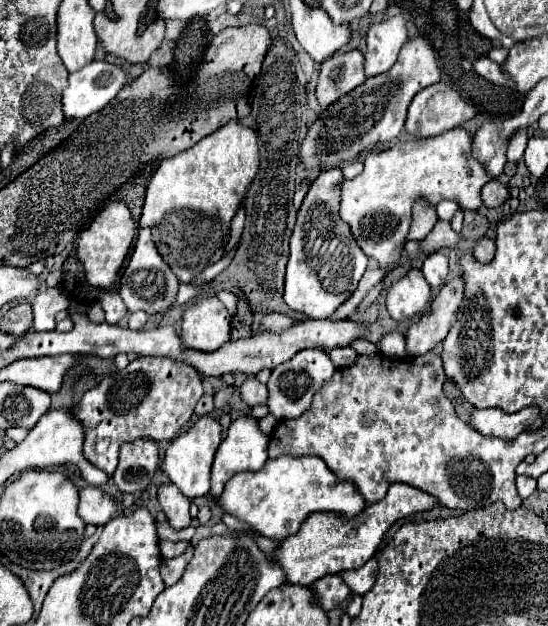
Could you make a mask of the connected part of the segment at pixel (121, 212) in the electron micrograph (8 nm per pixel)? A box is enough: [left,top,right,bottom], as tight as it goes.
[77,200,137,290]

